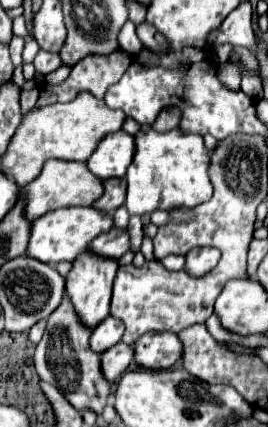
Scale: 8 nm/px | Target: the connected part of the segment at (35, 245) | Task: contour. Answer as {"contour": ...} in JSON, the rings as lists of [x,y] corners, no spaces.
{"contour":[[[58,208],[50,210],[44,216],[36,218],[30,226],[30,240],[26,256],[36,258],[46,264],[58,264],[62,260],[76,260],[76,256],[102,232],[108,232],[114,226],[110,214],[98,212],[96,208]]]}

